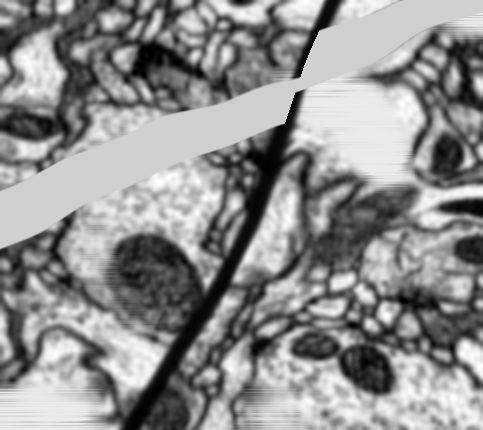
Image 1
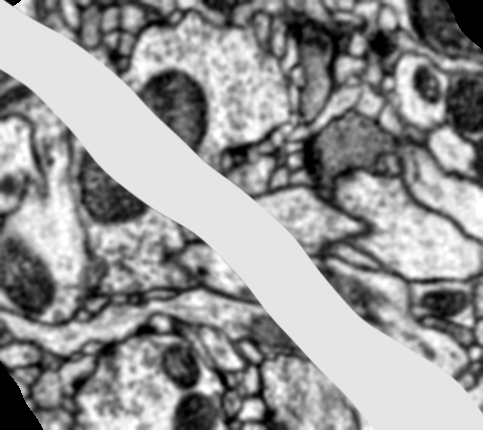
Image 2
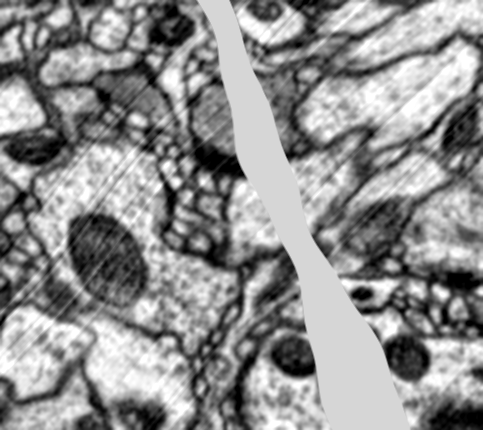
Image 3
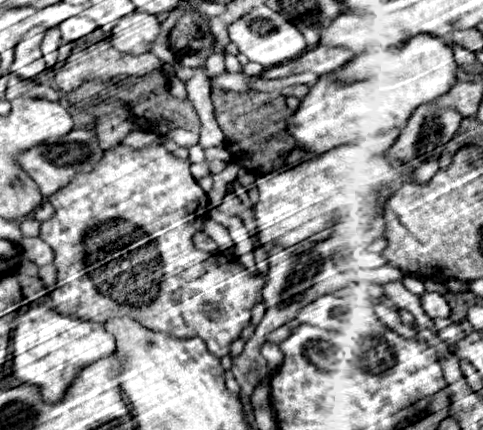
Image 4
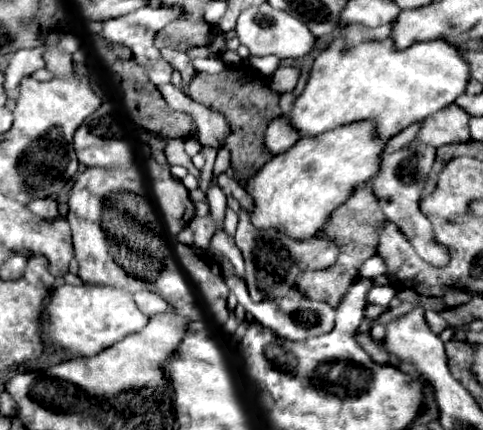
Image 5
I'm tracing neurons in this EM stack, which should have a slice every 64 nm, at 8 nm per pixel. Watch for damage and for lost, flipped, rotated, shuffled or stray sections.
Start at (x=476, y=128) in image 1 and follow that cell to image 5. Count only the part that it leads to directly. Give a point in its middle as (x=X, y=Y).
(x=451, y=126)

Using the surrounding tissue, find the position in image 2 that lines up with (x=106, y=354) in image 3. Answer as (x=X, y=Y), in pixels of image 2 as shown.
(x=44, y=224)

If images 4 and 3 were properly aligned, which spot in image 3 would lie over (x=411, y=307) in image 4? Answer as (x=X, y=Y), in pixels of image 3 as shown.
(x=439, y=309)

